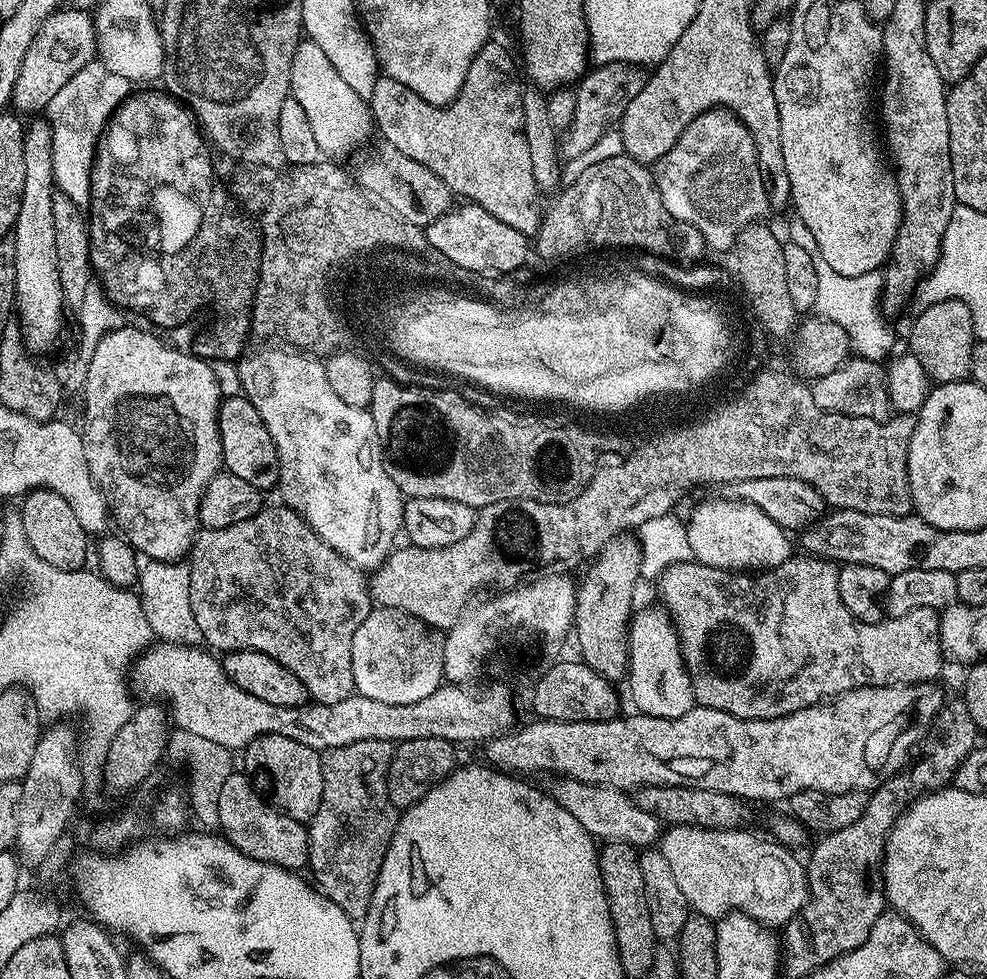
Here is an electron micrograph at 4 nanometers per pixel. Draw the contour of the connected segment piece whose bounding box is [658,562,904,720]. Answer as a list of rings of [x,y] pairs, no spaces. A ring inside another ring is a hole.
[[[699,562],[669,564],[658,580],[663,607],[678,633],[682,652],[684,648],[683,659],[692,660],[690,683],[695,703],[744,720],[783,716],[838,692],[867,688],[872,684],[874,664],[886,662],[876,672],[890,674],[904,654],[898,646],[878,640],[882,630],[874,630],[874,622],[855,620],[842,600],[832,606],[778,602],[778,610],[772,612],[738,612],[726,608],[725,569]],[[744,632],[750,634],[750,646],[744,646]]]

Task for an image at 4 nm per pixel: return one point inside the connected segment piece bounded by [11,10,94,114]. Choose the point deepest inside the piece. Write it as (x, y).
(44, 72)

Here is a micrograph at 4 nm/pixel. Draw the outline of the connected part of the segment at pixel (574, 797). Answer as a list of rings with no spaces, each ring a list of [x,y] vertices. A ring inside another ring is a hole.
[[[567,778],[557,779],[554,783],[553,788],[550,788],[552,799],[573,815],[593,839],[600,838],[599,841],[605,843],[628,843],[635,848],[646,848],[655,843],[660,832],[659,819],[639,803],[632,802],[623,789],[580,783]]]

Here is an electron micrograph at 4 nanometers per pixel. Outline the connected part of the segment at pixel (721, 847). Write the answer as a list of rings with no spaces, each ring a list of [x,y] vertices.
[[[682,824],[669,827],[667,831],[659,837],[658,847],[666,862],[670,862],[674,882],[688,900],[693,913],[701,912],[702,915],[714,916],[713,918],[741,913],[753,921],[762,922],[758,920],[776,920],[787,910],[788,903],[792,900],[792,872],[782,857],[767,852],[766,841],[751,836],[745,830],[733,828],[698,828]]]

